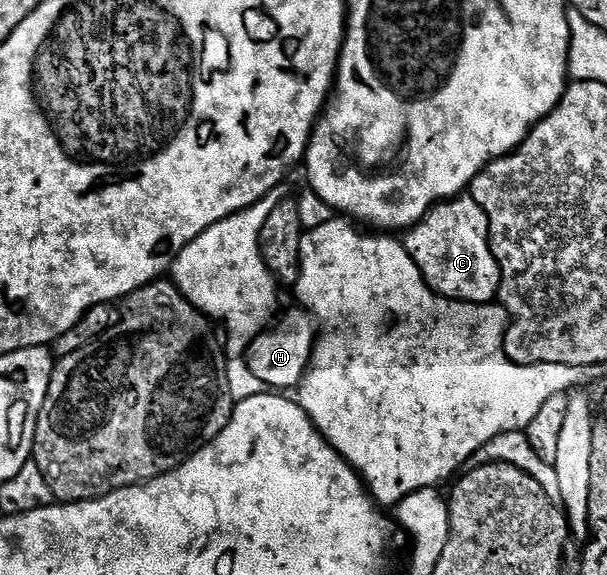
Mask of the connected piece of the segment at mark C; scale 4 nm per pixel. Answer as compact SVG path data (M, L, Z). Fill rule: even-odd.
M464 194L431 208L407 236L404 249L414 258L422 278L440 296L471 304L490 304L500 296L500 267L488 239L488 219L471 195Z

